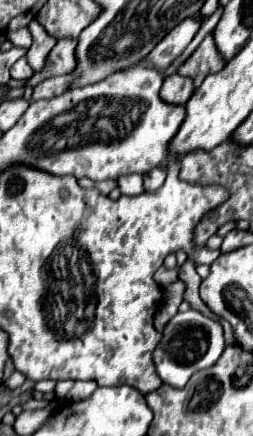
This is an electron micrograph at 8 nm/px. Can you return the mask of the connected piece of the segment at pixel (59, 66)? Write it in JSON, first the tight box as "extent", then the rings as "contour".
{"extent":[26,40,77,88],"contour":[[[59,40],[57,46],[53,48],[53,52],[49,54],[49,64],[45,66],[45,72],[39,72],[33,78],[29,78],[26,85],[34,88],[41,80],[45,80],[49,76],[71,74],[77,68],[75,48],[77,48],[77,40]]]}

